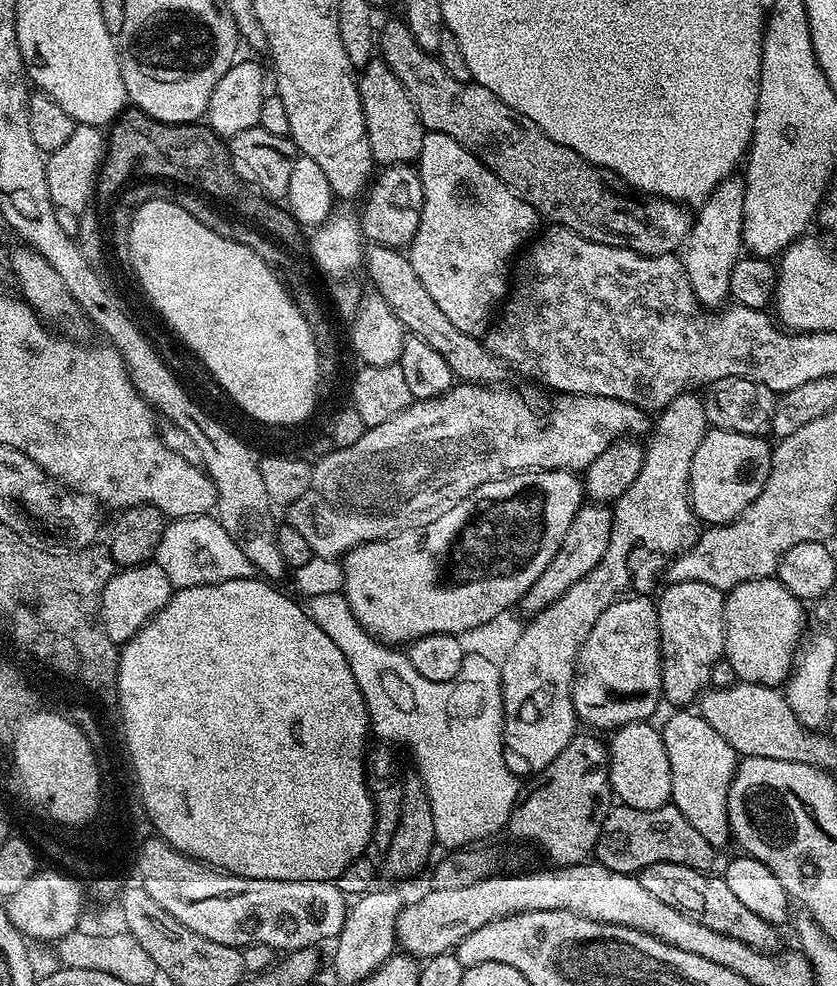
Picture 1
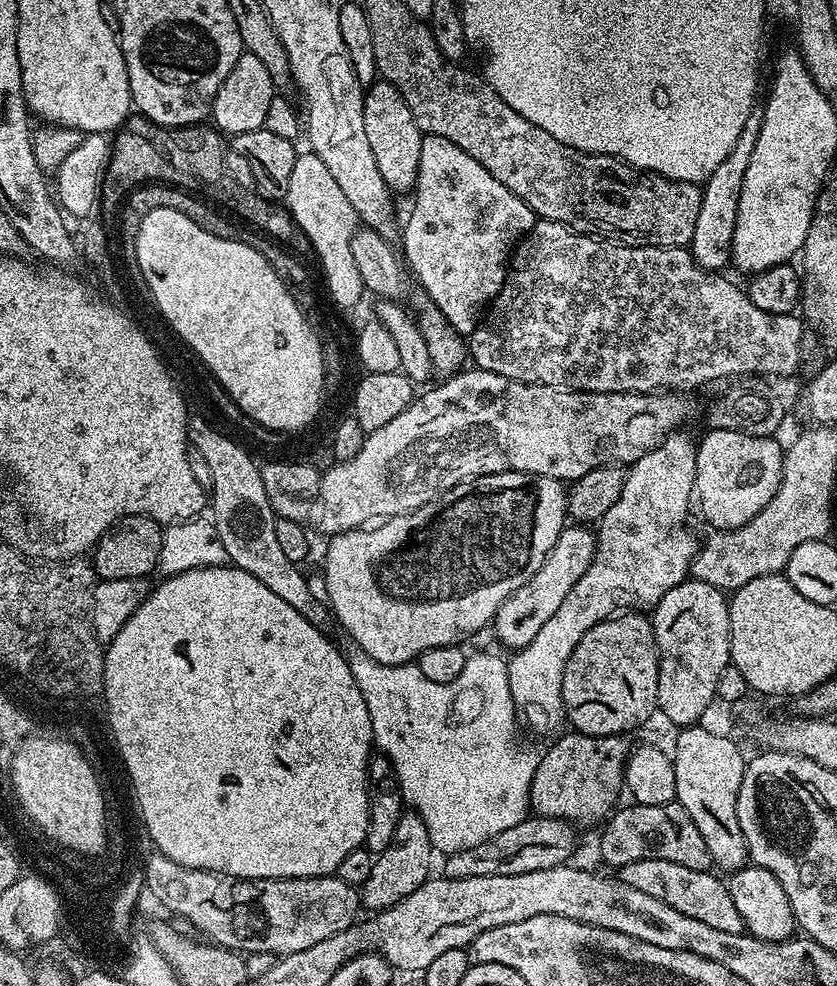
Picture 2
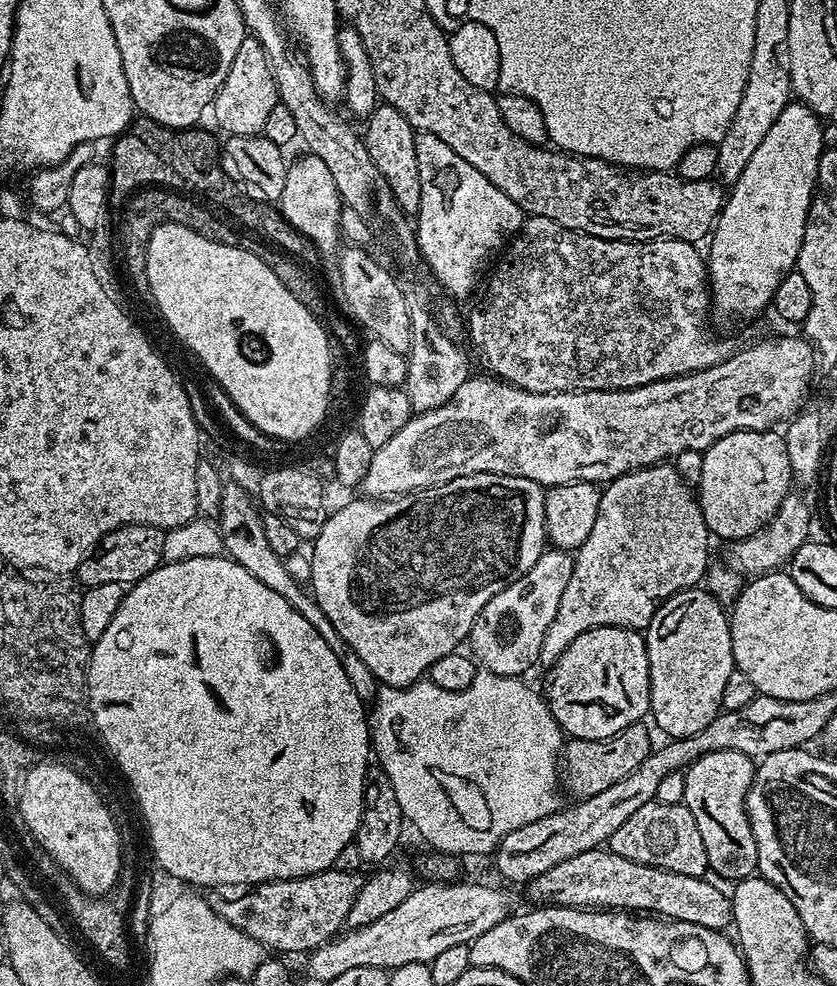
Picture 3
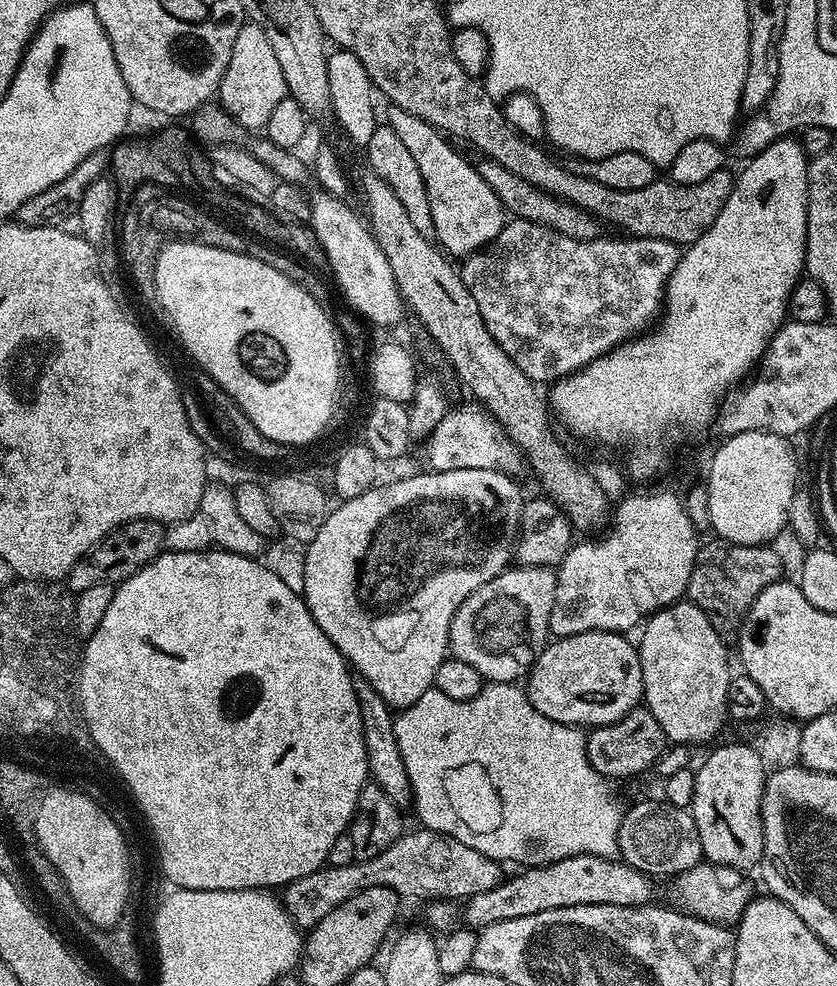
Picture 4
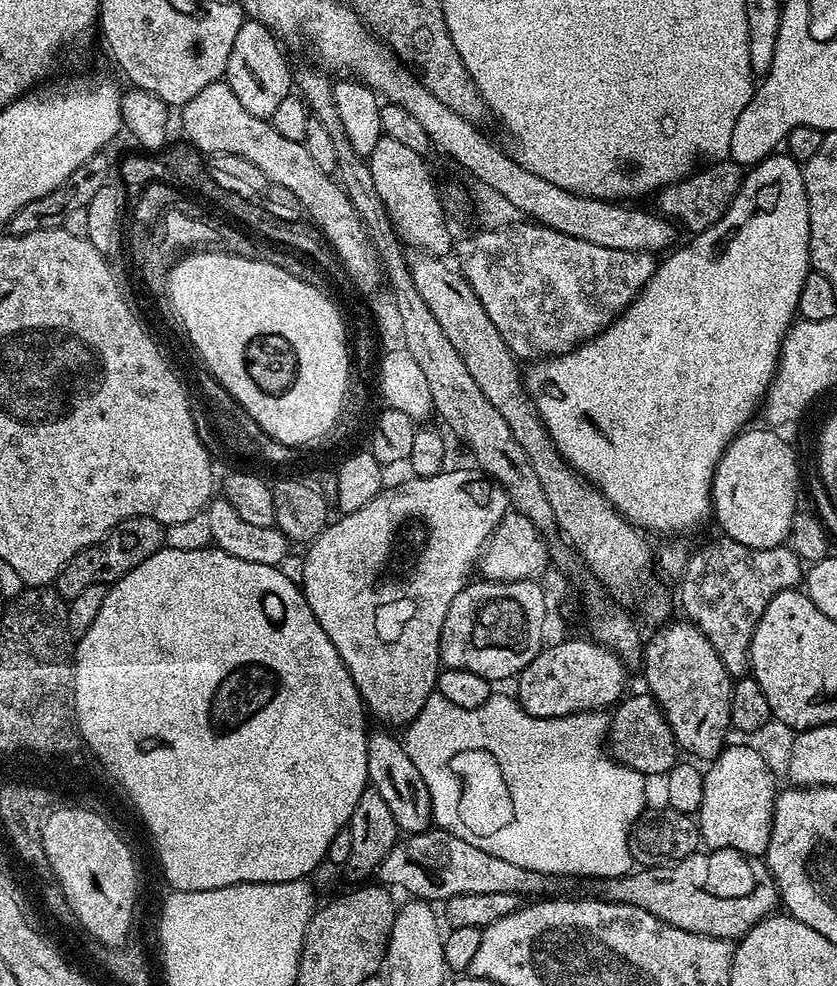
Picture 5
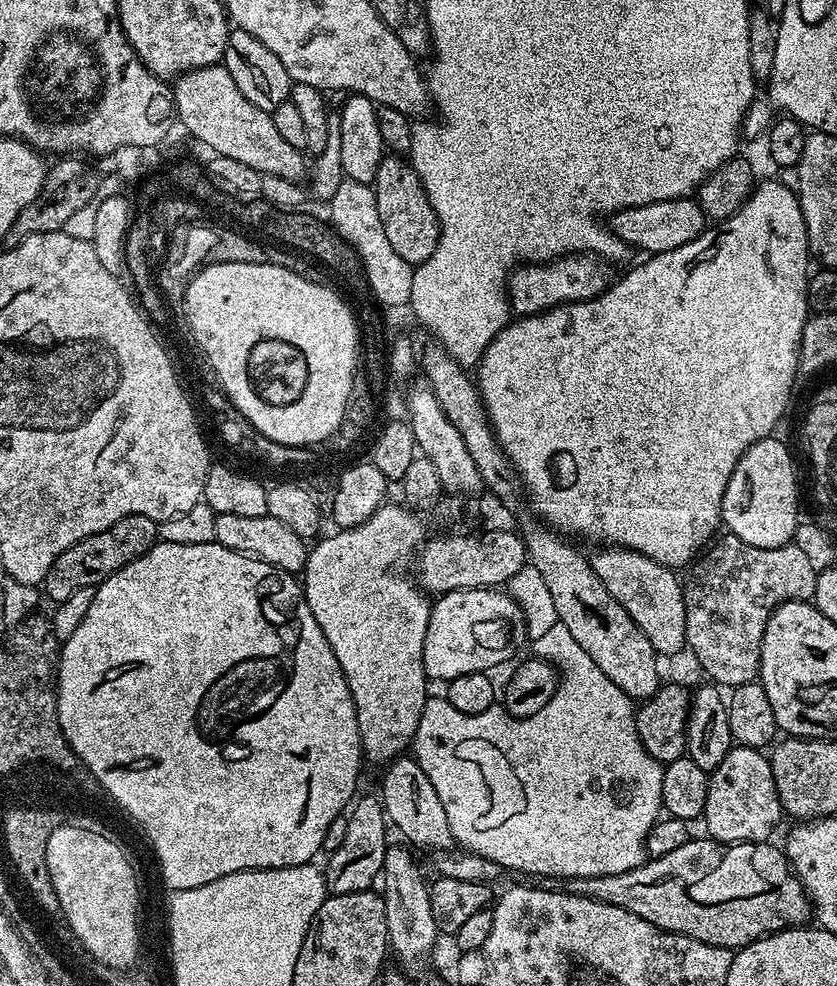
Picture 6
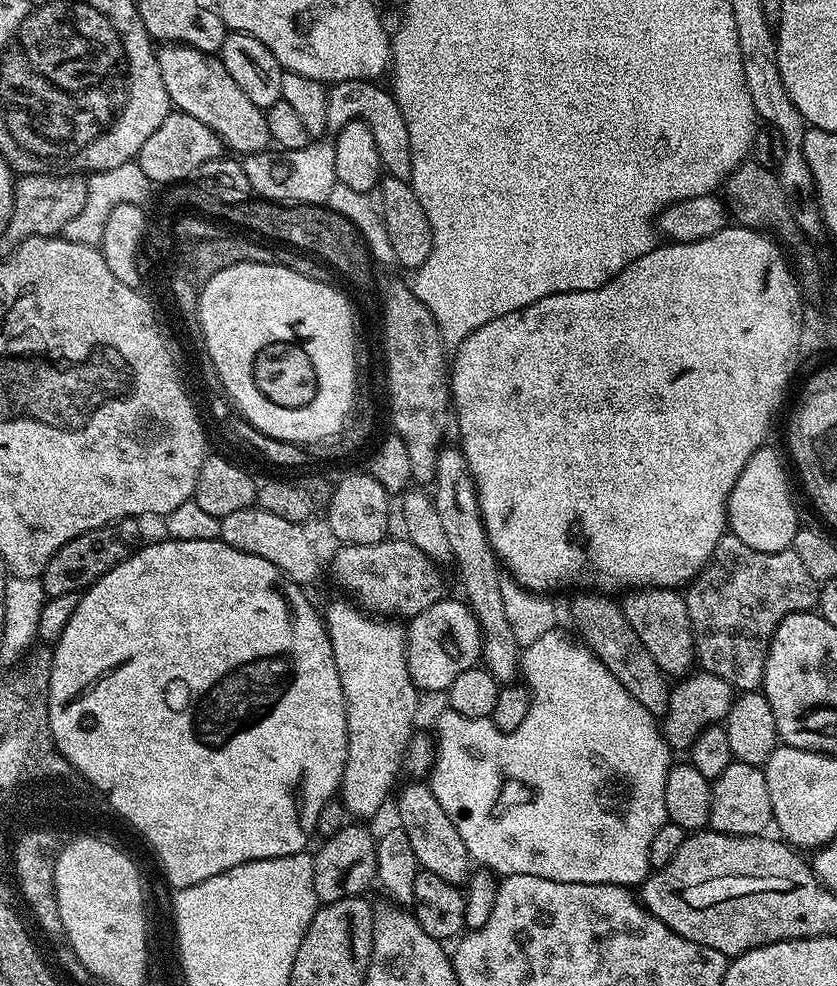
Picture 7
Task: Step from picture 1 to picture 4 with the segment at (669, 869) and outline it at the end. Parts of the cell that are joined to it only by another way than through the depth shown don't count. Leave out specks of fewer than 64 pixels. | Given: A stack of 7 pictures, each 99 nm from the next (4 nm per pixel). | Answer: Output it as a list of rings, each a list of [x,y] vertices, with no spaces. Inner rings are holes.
[[[567,856],[561,860],[556,860],[553,864],[538,864],[535,866],[525,867],[524,872],[520,872],[517,876],[509,875],[507,878],[500,881],[498,886],[494,886],[494,890],[486,890],[482,894],[474,894],[469,900],[463,901],[462,904],[462,920],[467,927],[473,930],[479,930],[486,926],[494,926],[494,922],[510,922],[510,918],[526,918],[526,914],[542,914],[542,910],[558,910],[566,906],[586,906],[587,904],[609,904],[610,906],[630,906],[631,908],[642,908],[645,904],[653,903],[652,884],[653,877],[648,876],[645,872],[634,870],[623,860],[619,858],[609,858],[606,856]]]

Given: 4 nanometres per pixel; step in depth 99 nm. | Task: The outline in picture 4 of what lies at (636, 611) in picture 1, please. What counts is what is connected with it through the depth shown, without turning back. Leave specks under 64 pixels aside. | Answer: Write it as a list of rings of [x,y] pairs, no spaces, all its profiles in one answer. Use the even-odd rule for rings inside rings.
[[[583,632],[545,644],[526,677],[526,695],[534,710],[559,724],[592,728],[622,719],[644,695],[640,654],[628,639],[619,632]]]

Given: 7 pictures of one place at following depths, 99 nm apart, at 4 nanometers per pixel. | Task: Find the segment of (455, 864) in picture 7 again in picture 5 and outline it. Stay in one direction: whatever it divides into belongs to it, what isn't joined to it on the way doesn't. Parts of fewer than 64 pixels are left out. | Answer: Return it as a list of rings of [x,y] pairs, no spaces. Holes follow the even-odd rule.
[[[377,728],[373,729],[367,740],[367,770],[371,787],[382,795],[390,814],[394,815],[397,829],[404,834],[412,835],[431,829],[432,803],[430,802],[429,790],[417,766],[411,762],[408,752],[405,750],[399,737],[394,737],[391,731]]]

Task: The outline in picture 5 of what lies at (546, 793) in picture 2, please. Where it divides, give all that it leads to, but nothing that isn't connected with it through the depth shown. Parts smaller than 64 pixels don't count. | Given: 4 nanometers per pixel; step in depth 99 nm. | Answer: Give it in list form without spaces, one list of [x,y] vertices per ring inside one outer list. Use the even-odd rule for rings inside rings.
[[[641,690],[637,696],[625,695],[620,703],[615,705],[614,711],[610,716],[606,744],[610,749],[610,755],[613,760],[638,770],[645,778],[652,778],[652,776],[657,776],[657,778],[663,777],[678,762],[676,739],[670,730],[668,719],[664,716],[664,710],[660,707],[658,701],[644,690]]]

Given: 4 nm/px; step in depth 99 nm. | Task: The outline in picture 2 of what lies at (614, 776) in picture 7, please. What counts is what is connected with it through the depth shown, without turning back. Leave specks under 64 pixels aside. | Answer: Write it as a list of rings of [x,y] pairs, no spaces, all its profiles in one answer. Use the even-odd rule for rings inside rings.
[[[361,648],[349,649],[348,665],[358,682],[358,690],[362,690],[362,698],[366,698],[366,710],[370,710],[375,747],[388,755],[400,783],[398,791],[403,803],[426,822],[430,842],[437,853],[470,850],[470,846],[478,846],[478,842],[486,842],[494,834],[502,834],[502,830],[510,830],[510,826],[518,826],[518,822],[526,819],[538,756],[516,749],[518,717],[514,698],[510,698],[505,657],[492,652],[471,653],[466,666],[462,666],[462,674],[454,682],[430,682],[422,674],[419,663],[383,664]]]

